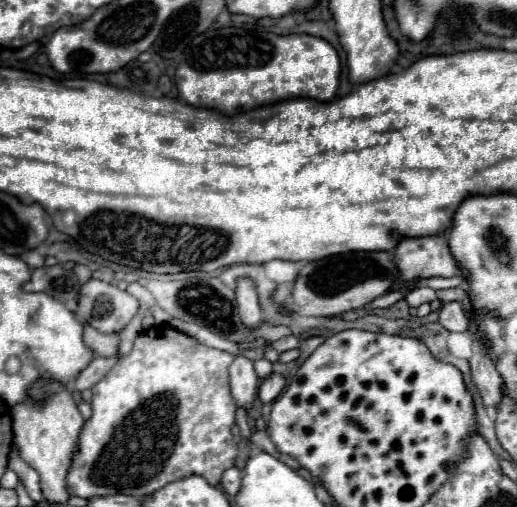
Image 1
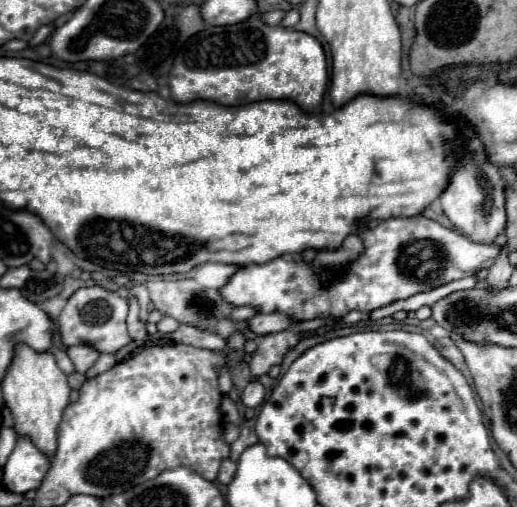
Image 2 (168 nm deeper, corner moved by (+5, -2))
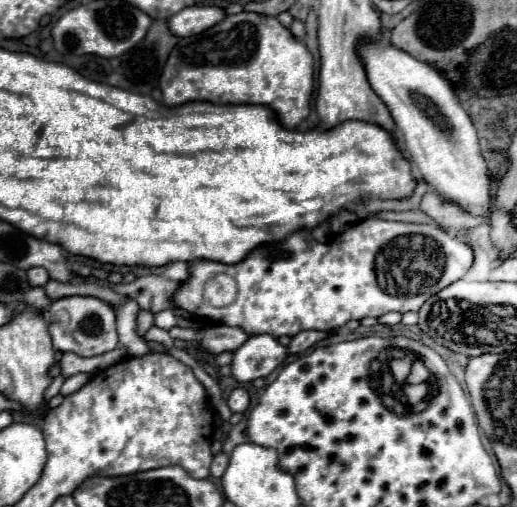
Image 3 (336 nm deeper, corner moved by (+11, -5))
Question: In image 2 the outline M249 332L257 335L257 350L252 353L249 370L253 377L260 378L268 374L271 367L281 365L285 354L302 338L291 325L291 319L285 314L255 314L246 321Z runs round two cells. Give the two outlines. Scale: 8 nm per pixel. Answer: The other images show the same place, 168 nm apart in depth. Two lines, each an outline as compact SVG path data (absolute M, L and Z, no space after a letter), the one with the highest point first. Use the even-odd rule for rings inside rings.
M255 314L253 318L246 321L246 326L249 332L257 335L257 338L262 338L266 335L277 333L279 331L292 329L291 319L285 314Z
M294 328L266 335L257 340L257 350L252 353L249 370L253 377L268 374L271 367L281 365L285 354L306 336L298 334Z

